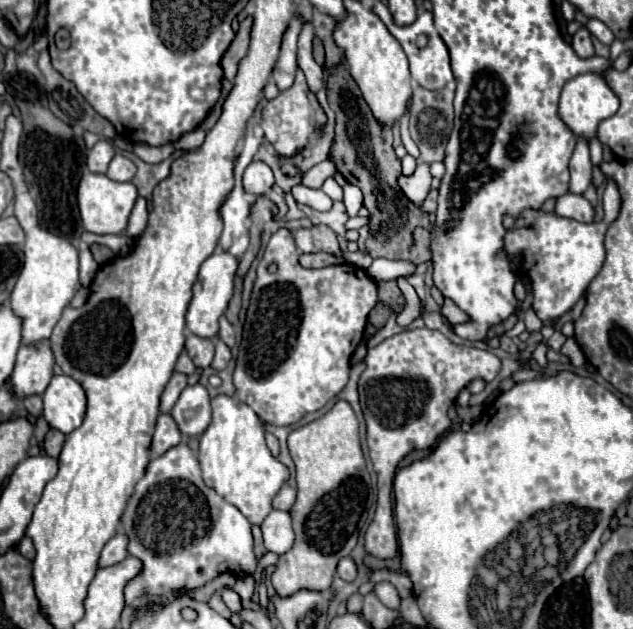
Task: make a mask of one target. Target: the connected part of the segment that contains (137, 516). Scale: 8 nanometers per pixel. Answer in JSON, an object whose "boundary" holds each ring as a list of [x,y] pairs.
{"boundary":[[[184,442],[166,450],[162,456],[150,462],[144,478],[136,484],[134,496],[128,500],[120,530],[130,536],[128,552],[144,562],[138,580],[132,580],[126,586],[124,594],[128,606],[142,596],[168,596],[172,590],[178,588],[192,590],[204,586],[206,582],[214,580],[214,576],[228,570],[232,570],[234,574],[252,574],[256,570],[250,522],[242,516],[242,512],[238,512],[238,508],[228,504],[222,496],[218,496],[212,488],[204,484],[198,458]]]}

